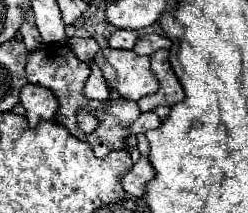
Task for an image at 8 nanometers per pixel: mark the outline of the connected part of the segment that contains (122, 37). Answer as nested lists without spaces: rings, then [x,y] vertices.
[[[115,30],[109,38],[109,48],[133,48],[137,40],[135,30]]]

